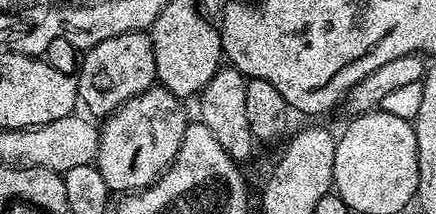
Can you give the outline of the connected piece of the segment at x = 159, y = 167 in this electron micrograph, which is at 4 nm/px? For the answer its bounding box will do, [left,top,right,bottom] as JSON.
[98,86,190,193]

